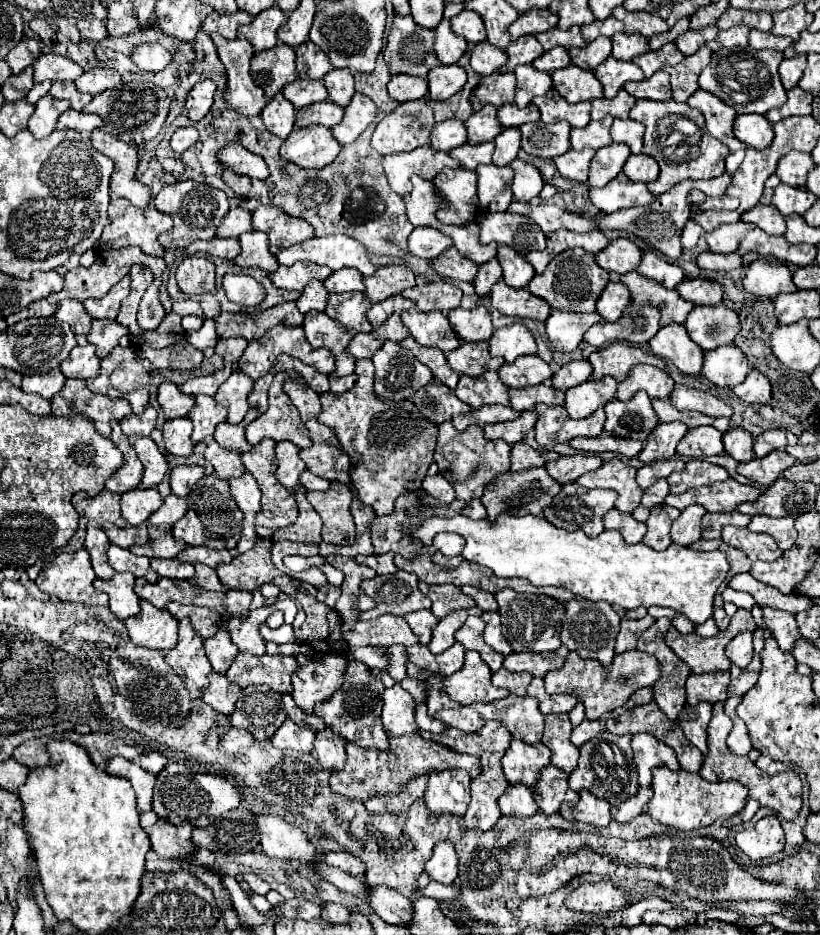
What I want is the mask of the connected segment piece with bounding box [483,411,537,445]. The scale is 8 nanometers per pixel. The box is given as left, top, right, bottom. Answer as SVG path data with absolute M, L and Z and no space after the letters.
M523 411L515 421L509 423L493 423L493 425L485 425L485 439L489 441L507 441L509 445L521 443L525 439L525 435L535 427L537 421L537 413L535 411Z

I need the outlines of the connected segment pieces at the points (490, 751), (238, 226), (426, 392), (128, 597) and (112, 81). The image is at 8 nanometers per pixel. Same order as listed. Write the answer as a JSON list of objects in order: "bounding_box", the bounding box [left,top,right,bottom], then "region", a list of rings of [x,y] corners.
[{"bounding_box":[421,721,511,831],"region":[[[489,721],[485,727],[481,727],[479,731],[473,731],[473,733],[465,733],[465,731],[457,731],[457,729],[447,729],[445,733],[441,735],[431,735],[427,731],[421,733],[425,739],[433,739],[457,753],[469,753],[469,755],[477,755],[481,759],[481,777],[473,779],[471,781],[471,803],[469,803],[469,809],[463,817],[465,821],[465,827],[467,829],[479,829],[479,831],[489,831],[501,817],[501,811],[499,811],[499,805],[497,805],[497,799],[505,793],[505,789],[509,787],[509,783],[505,781],[505,775],[503,775],[503,769],[501,769],[501,759],[509,747],[509,741],[511,741],[511,733],[497,721]]]},{"bounding_box":[217,205,253,237],"region":[[[233,205],[225,221],[221,221],[217,229],[217,237],[239,237],[241,233],[251,233],[251,231],[253,231],[251,211]]]},{"bounding_box":[413,379,471,425],"region":[[[433,379],[429,385],[419,389],[413,395],[413,403],[421,409],[423,417],[433,421],[435,425],[441,425],[443,421],[451,421],[455,413],[469,413],[471,407],[457,399],[455,391],[451,391],[441,381]]]},{"bounding_box":[93,573,139,621],"region":[[[117,573],[109,581],[101,581],[101,579],[93,581],[97,591],[109,595],[109,609],[121,621],[139,613],[139,597],[133,593],[133,583],[135,577],[131,573]]]},{"bounding_box":[75,69,121,95],"region":[[[91,69],[91,71],[85,71],[75,81],[75,87],[81,93],[89,93],[89,95],[99,95],[119,85],[121,85],[121,75],[115,69]]]}]

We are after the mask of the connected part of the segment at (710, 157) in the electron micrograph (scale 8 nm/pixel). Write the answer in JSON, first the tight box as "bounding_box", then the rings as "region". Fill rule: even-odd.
{"bounding_box":[631,99,731,195],"region":[[[639,99],[631,109],[631,119],[641,121],[645,125],[645,139],[643,139],[643,153],[653,155],[661,167],[657,181],[649,183],[649,191],[653,195],[661,195],[669,191],[675,183],[683,179],[713,179],[725,171],[725,159],[731,153],[721,141],[709,137],[705,133],[705,119],[701,111],[695,111],[687,103],[677,101],[643,101]],[[675,115],[675,123],[667,129],[661,127],[665,117]]]}

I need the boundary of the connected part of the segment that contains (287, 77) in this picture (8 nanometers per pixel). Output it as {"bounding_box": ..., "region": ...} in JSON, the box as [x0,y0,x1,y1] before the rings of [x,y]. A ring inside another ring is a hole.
{"bounding_box":[251,43,297,97],"region":[[[277,43],[273,49],[255,53],[251,61],[251,75],[259,87],[263,87],[265,97],[275,97],[287,83],[297,79],[295,73],[295,51]]]}

